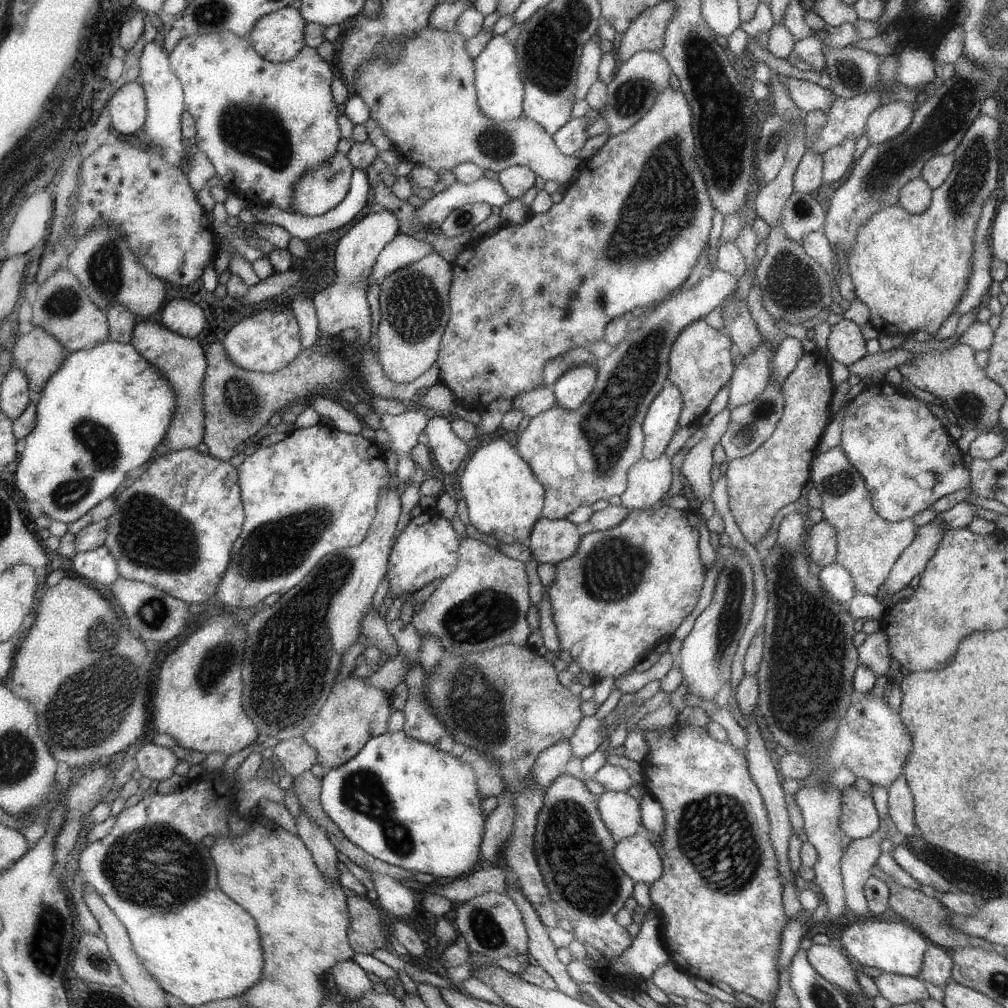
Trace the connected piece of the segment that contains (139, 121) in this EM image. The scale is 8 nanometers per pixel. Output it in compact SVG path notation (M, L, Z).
M139 81L124 84L108 102L113 128L120 137L132 136L142 130L148 115L148 98L144 86Z

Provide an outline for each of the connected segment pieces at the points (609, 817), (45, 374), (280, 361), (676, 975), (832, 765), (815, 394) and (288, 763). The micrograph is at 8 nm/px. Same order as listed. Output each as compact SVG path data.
M604 791L598 796L598 813L618 841L638 832L639 805L623 791Z
M34 327L26 335L19 335L13 346L13 366L22 368L30 382L34 397L39 396L47 381L66 363L65 345L43 327Z
M267 303L262 309L257 309L253 316L239 322L223 342L230 357L239 366L266 373L276 373L289 367L306 350L301 342L297 316L283 304Z
M673 962L657 967L652 972L652 983L665 994L673 994L684 999L699 1001L708 1005L713 998L698 990L689 981L689 976L680 970Z
M867 692L858 696L842 716L834 740L826 753L826 773L836 768L847 767L855 776L867 779L871 784L887 788L897 775L901 775L911 748L910 734L902 723L898 710L887 706L886 696L876 697Z
M815 351L801 355L795 368L781 383L780 393L784 400L782 415L769 438L751 454L726 460L729 513L749 544L757 544L769 530L777 510L801 494L801 488L810 475L809 462L812 462L813 450L825 424L829 422L831 390L829 368L821 354Z
M293 737L271 748L279 766L293 777L311 771L318 763L319 753L303 737Z

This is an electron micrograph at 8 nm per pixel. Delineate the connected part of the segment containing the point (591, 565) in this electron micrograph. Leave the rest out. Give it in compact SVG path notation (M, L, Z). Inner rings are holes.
M658 506L629 510L628 515L613 528L584 535L574 554L554 565L555 580L547 588L547 594L559 650L569 652L580 664L580 670L591 674L595 682L605 676L618 678L621 672L645 658L655 644L667 641L699 598L705 578L697 554L699 514L690 509Z

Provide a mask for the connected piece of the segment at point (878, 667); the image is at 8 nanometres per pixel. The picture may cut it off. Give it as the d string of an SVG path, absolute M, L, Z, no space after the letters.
M879 629L875 634L867 635L864 642L859 646L859 664L875 673L876 678L885 673L890 668L890 656L887 646L886 634Z

